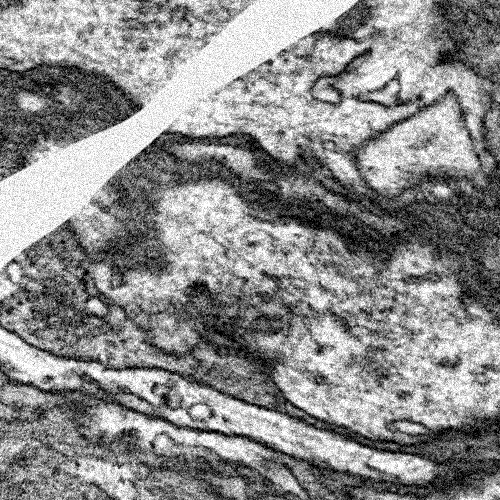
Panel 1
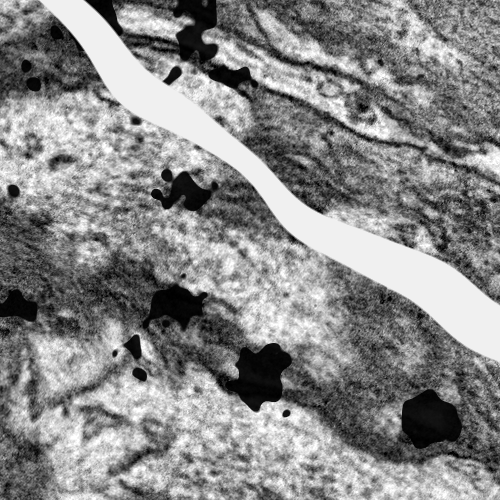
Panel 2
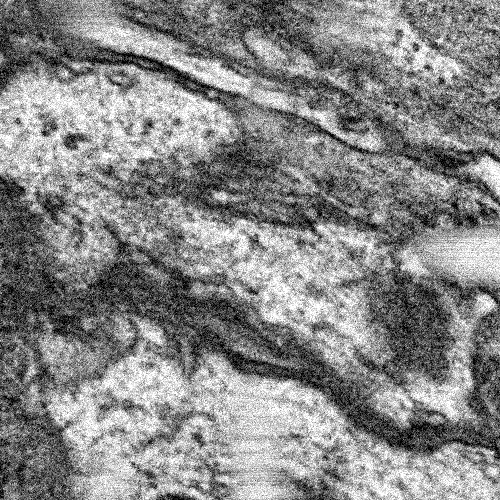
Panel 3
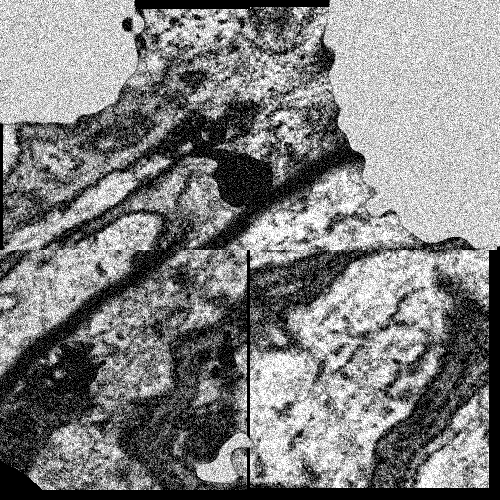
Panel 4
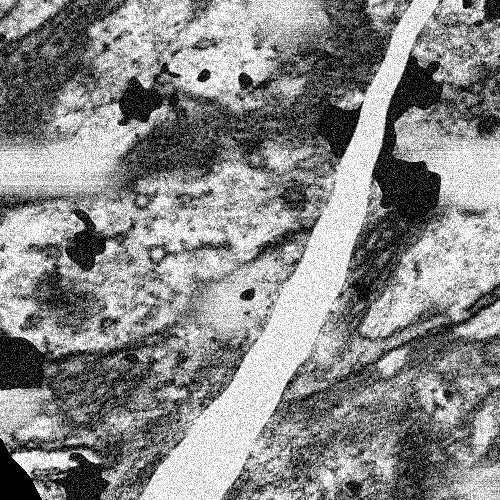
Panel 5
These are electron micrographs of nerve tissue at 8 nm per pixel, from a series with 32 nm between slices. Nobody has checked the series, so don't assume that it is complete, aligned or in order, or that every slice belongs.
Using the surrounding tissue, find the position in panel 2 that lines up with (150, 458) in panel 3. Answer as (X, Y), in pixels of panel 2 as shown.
(138, 475)

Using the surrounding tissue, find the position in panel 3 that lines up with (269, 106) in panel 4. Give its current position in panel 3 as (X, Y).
(392, 153)

